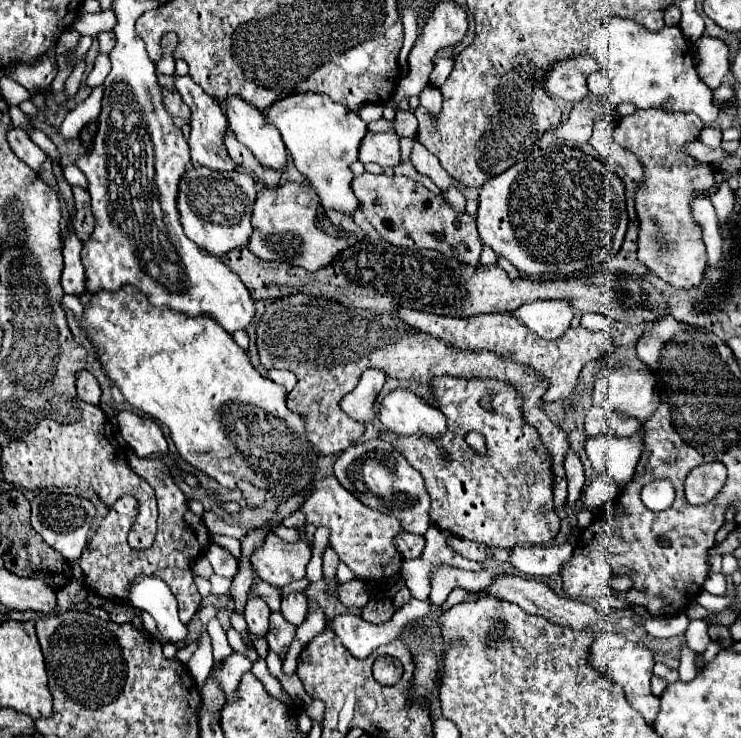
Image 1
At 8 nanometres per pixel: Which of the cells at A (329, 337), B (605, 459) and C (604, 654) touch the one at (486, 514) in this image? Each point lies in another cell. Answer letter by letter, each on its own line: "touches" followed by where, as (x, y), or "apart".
A: touches (520, 408)
B: apart
C: apart

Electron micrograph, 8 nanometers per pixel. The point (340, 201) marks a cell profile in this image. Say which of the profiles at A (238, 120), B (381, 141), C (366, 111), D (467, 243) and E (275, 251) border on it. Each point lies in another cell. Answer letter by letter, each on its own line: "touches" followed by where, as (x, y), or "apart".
A: touches (277, 131)
B: touches (359, 145)
C: touches (360, 117)
D: touches (354, 193)
E: touches (320, 201)

